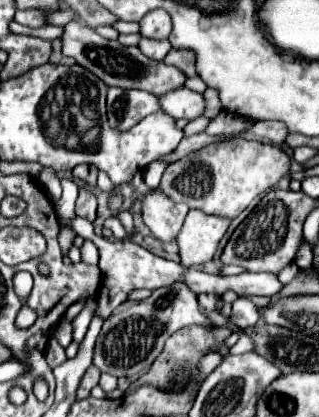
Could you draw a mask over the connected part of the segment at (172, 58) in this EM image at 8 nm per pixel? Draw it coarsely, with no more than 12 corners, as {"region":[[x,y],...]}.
{"region":[[172,49],[168,65],[178,67],[186,77],[194,77],[194,53]]}

